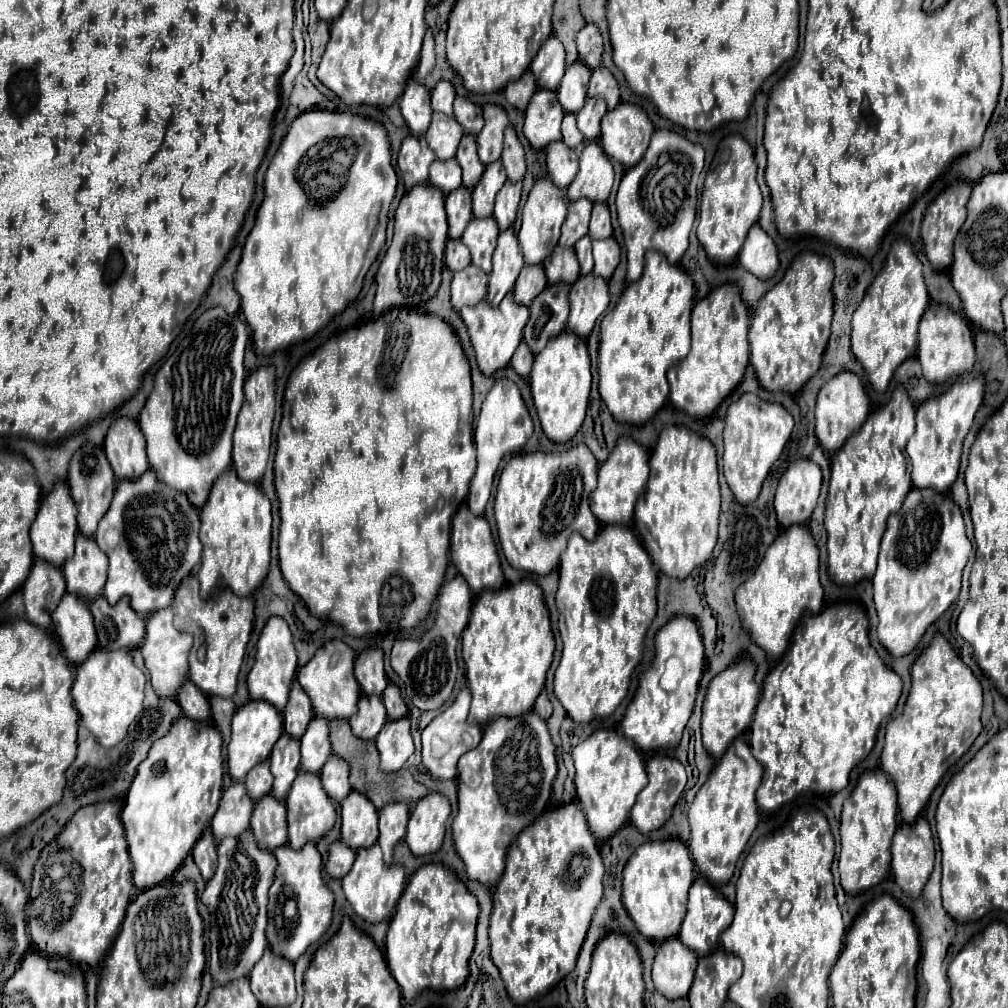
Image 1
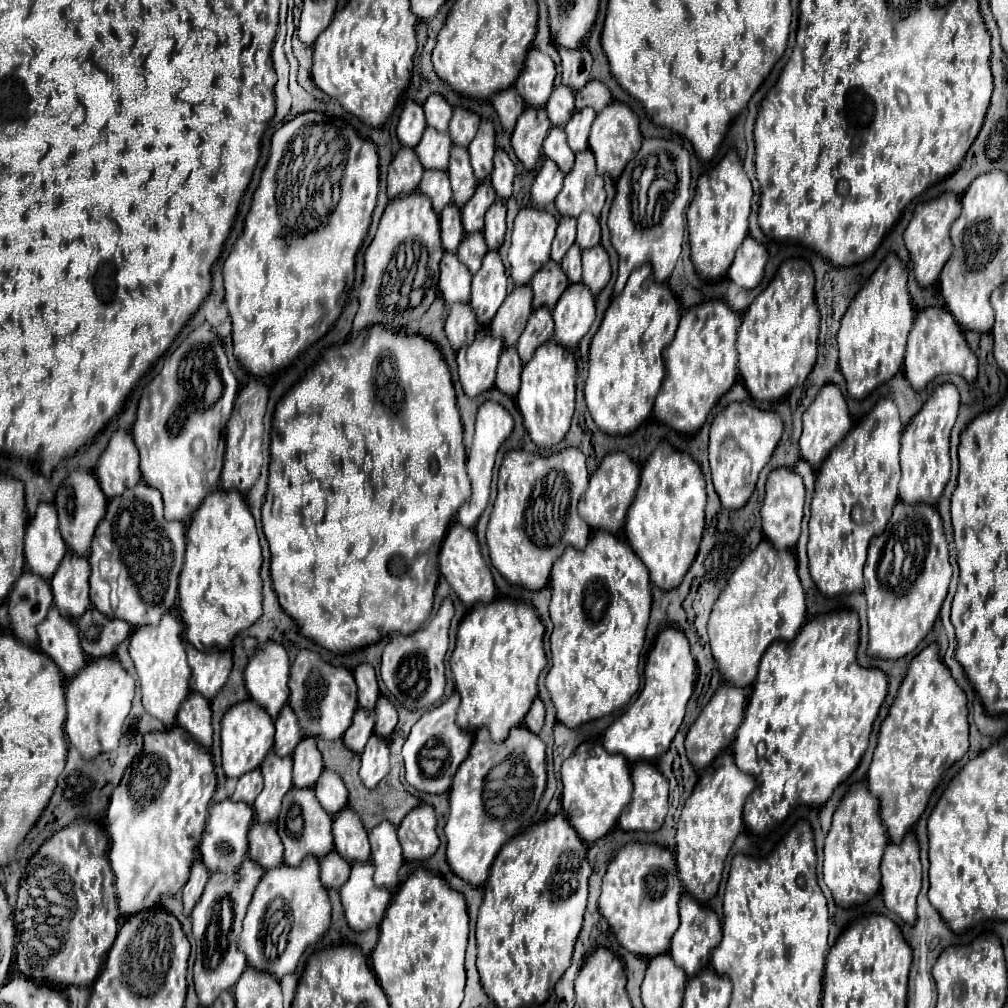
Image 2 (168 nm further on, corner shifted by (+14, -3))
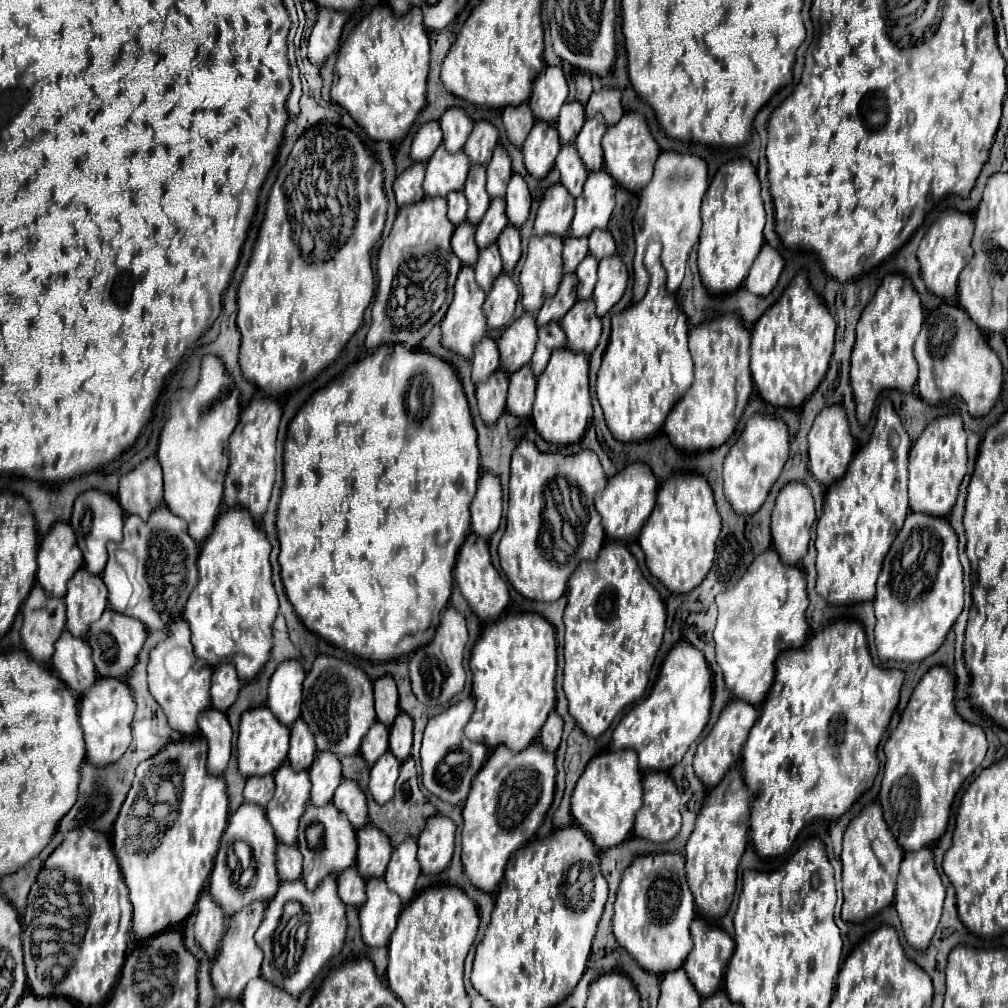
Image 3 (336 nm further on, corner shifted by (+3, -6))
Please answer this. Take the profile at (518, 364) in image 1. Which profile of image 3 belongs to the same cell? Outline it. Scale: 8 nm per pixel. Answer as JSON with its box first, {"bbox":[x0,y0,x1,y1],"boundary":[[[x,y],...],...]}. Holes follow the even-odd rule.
{"bbox":[507,365,535,417],"boundary":[[[529,365],[521,367],[509,377],[509,395],[507,395],[507,411],[511,415],[529,417],[533,399],[535,399],[535,375]]]}

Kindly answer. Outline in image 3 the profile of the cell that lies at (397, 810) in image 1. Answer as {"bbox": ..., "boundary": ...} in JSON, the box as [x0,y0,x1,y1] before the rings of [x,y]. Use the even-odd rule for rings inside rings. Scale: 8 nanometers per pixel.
{"bbox":[385,839,419,905],"boundary":[[[405,839],[395,851],[389,861],[385,881],[391,891],[395,891],[401,901],[407,905],[415,897],[415,883],[419,877],[419,863],[417,863],[417,841]]]}

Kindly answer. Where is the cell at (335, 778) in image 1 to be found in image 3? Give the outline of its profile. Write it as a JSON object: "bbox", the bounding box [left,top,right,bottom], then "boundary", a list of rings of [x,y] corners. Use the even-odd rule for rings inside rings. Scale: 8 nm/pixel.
{"bbox":[333,779,369,829],"boundary":[[[343,779],[341,785],[339,785],[337,791],[335,791],[333,805],[349,819],[349,823],[351,823],[355,829],[361,829],[361,827],[365,827],[365,825],[369,823],[365,793],[363,793],[361,787],[357,785],[357,781]]]}

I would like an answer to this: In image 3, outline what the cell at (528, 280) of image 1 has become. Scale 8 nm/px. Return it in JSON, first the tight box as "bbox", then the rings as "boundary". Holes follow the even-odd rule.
{"bbox":[497,313,537,375],"boundary":[[[523,313],[517,321],[513,321],[497,341],[501,353],[501,369],[509,375],[531,361],[537,343],[537,323],[535,317]]]}

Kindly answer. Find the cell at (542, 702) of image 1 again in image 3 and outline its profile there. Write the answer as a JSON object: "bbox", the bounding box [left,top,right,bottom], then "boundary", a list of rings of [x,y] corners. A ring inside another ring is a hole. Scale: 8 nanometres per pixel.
{"bbox":[539,711,563,751],"boundary":[[[551,711],[547,723],[543,725],[543,731],[541,731],[539,741],[541,741],[541,745],[545,749],[557,751],[557,747],[561,743],[561,733],[563,733],[563,719],[555,711]]]}

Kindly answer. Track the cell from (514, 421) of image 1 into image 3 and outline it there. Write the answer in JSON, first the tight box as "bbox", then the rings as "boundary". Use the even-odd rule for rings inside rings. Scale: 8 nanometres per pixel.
{"bbox":[471,473,503,539],"boundary":[[[483,473],[479,481],[479,491],[471,503],[471,529],[475,535],[489,539],[501,525],[503,515],[503,495],[497,477]]]}

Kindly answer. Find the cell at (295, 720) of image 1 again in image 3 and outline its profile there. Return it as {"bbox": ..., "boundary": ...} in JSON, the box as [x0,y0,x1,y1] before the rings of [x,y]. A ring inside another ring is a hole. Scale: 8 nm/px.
{"bbox":[289,719,317,771],"boundary":[[[297,719],[295,725],[291,727],[291,749],[289,749],[289,765],[295,771],[309,769],[313,759],[317,755],[315,743],[313,743],[313,733],[305,725],[303,719]]]}

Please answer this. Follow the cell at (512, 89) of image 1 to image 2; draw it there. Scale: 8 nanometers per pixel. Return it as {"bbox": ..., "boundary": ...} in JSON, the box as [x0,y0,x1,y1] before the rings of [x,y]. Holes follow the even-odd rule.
{"bbox":[492,86,524,132],"boundary":[[[514,86],[506,88],[506,92],[498,92],[492,96],[492,104],[498,112],[498,118],[504,126],[506,132],[512,132],[514,130],[514,124],[518,120],[518,116],[522,114],[524,110],[524,100],[522,96],[516,92]]]}

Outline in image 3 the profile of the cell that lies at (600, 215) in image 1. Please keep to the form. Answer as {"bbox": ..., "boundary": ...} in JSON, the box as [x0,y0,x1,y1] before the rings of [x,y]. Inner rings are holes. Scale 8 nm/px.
{"bbox":[589,231,615,261],"boundary":[[[593,231],[589,235],[589,253],[601,261],[609,255],[615,255],[615,241],[609,231]]]}

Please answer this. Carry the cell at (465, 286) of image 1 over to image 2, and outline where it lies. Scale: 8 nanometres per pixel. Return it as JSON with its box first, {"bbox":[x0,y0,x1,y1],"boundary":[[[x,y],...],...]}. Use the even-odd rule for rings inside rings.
{"bbox":[446,304,478,352],"boundary":[[[454,304],[454,308],[450,308],[448,320],[446,320],[446,336],[452,342],[456,352],[462,344],[468,344],[474,338],[476,328],[478,328],[478,322],[476,322],[474,310],[468,304]]]}

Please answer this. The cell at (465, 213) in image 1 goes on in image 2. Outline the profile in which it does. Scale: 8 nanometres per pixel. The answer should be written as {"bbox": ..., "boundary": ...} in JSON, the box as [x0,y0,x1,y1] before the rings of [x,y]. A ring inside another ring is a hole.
{"bbox":[440,202,464,252],"boundary":[[[450,202],[440,214],[440,230],[442,230],[442,246],[448,252],[456,252],[460,240],[464,238],[464,228],[460,220],[460,208]]]}

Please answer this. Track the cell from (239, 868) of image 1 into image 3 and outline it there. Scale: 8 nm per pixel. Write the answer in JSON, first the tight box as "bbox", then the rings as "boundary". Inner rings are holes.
{"bbox":[211,903,263,999],"boundary":[[[251,903],[251,905],[243,907],[235,915],[233,925],[227,927],[227,933],[223,937],[223,943],[221,943],[221,953],[217,955],[217,961],[215,961],[213,971],[211,971],[211,979],[213,979],[213,985],[215,985],[219,997],[239,999],[243,995],[247,983],[261,975],[263,955],[261,955],[261,949],[257,947],[257,943],[253,939],[261,919],[263,919],[263,903]]]}

